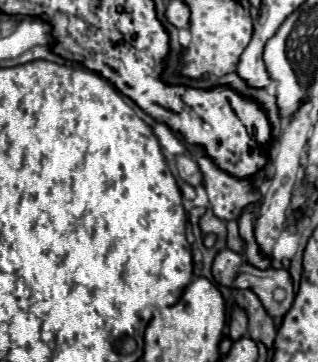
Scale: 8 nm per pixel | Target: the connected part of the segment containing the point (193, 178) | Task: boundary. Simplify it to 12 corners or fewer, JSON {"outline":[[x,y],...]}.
{"outline":[[188,154],[176,156],[176,168],[184,182],[202,184],[202,172]]}

